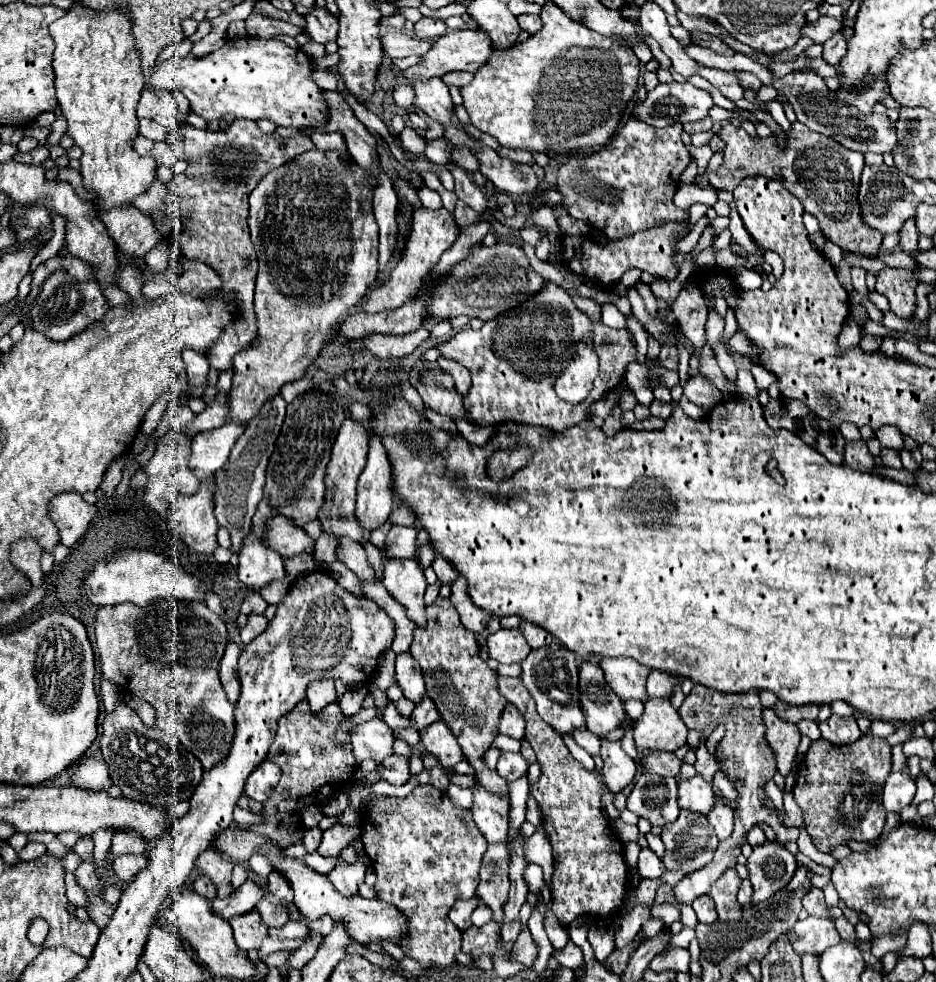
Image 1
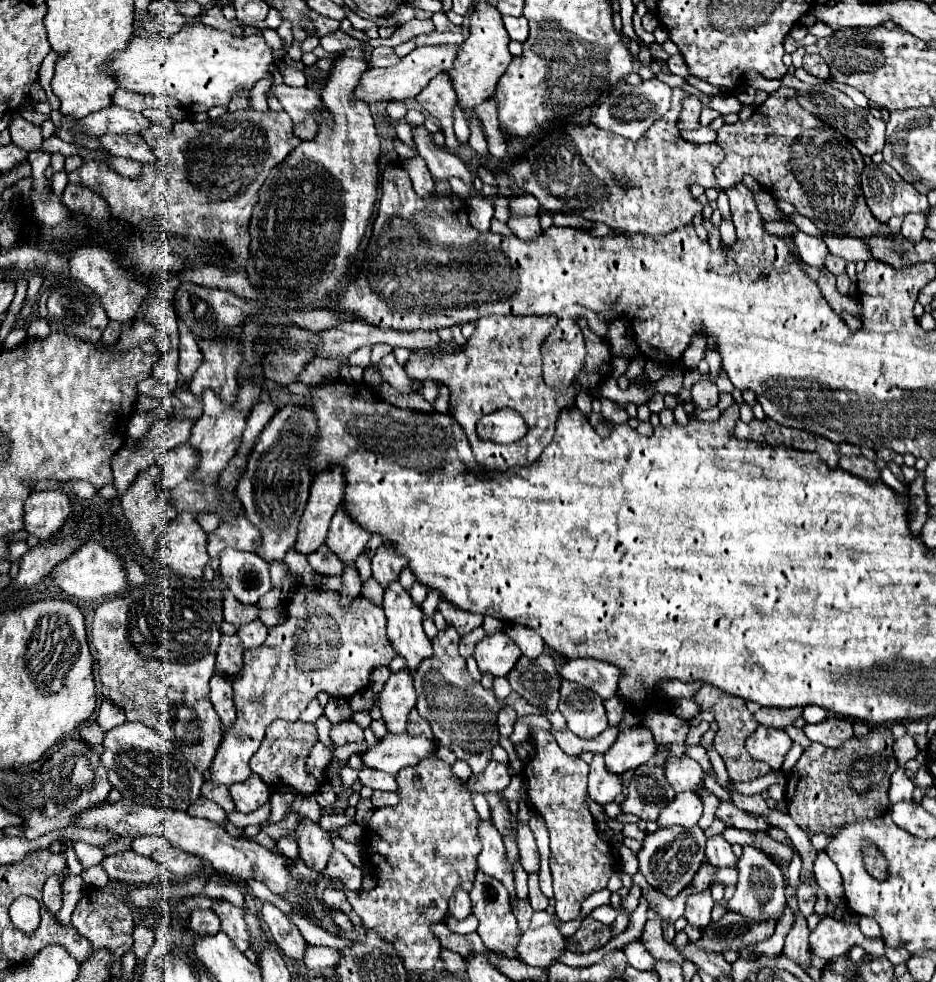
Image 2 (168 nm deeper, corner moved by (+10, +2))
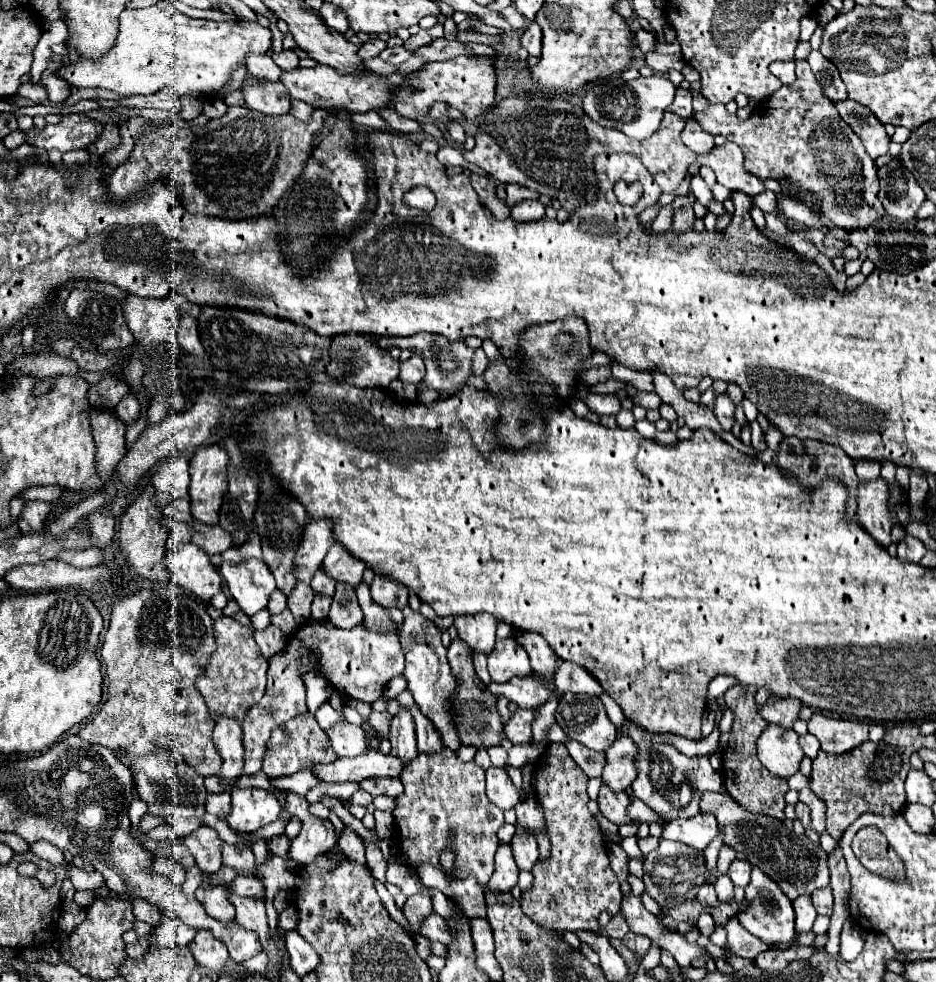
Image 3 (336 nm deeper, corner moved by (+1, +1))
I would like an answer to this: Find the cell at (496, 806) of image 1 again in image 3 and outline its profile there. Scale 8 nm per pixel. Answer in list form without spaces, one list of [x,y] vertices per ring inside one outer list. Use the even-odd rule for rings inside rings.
[[[500,845],[496,851],[496,869],[488,883],[492,893],[508,893],[518,883],[518,867],[512,857],[510,845]]]

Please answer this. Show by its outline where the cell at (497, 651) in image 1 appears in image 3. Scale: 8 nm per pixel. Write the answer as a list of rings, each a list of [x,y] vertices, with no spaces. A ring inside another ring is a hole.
[[[512,637],[496,643],[494,651],[488,655],[488,671],[494,683],[506,683],[512,677],[532,675],[526,651]]]

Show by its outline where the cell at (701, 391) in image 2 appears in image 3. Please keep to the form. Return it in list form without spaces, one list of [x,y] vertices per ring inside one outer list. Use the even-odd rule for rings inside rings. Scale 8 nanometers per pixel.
[[[720,395],[714,399],[714,415],[716,415],[718,423],[722,425],[722,429],[730,431],[734,427],[734,411],[736,411],[736,407],[728,395]]]

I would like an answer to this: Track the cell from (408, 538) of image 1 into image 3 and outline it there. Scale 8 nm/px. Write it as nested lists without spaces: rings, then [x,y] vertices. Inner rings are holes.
[[[376,575],[370,585],[370,593],[374,603],[382,605],[384,609],[390,609],[390,607],[404,609],[408,605],[408,589],[394,581],[388,581],[388,577]]]

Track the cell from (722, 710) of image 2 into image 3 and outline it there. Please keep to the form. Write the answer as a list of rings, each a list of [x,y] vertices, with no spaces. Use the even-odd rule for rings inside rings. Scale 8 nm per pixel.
[[[734,685],[726,691],[726,703],[734,711],[734,725],[730,733],[728,747],[722,751],[722,777],[726,791],[732,795],[734,801],[738,801],[744,809],[750,809],[752,813],[764,813],[774,819],[784,821],[784,807],[786,807],[786,793],[788,783],[786,779],[774,777],[756,757],[756,741],[762,735],[762,729],[766,729],[766,721],[760,717],[754,695],[758,689],[746,687],[746,685]]]

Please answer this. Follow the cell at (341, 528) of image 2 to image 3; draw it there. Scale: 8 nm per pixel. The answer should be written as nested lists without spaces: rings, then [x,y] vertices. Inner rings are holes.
[[[334,543],[322,563],[322,569],[326,569],[326,573],[330,573],[330,577],[334,577],[334,581],[356,587],[362,581],[362,573],[366,569],[366,565],[362,565],[362,561],[356,561],[354,557],[350,557],[350,553],[346,553],[346,549],[342,549],[342,545]]]

